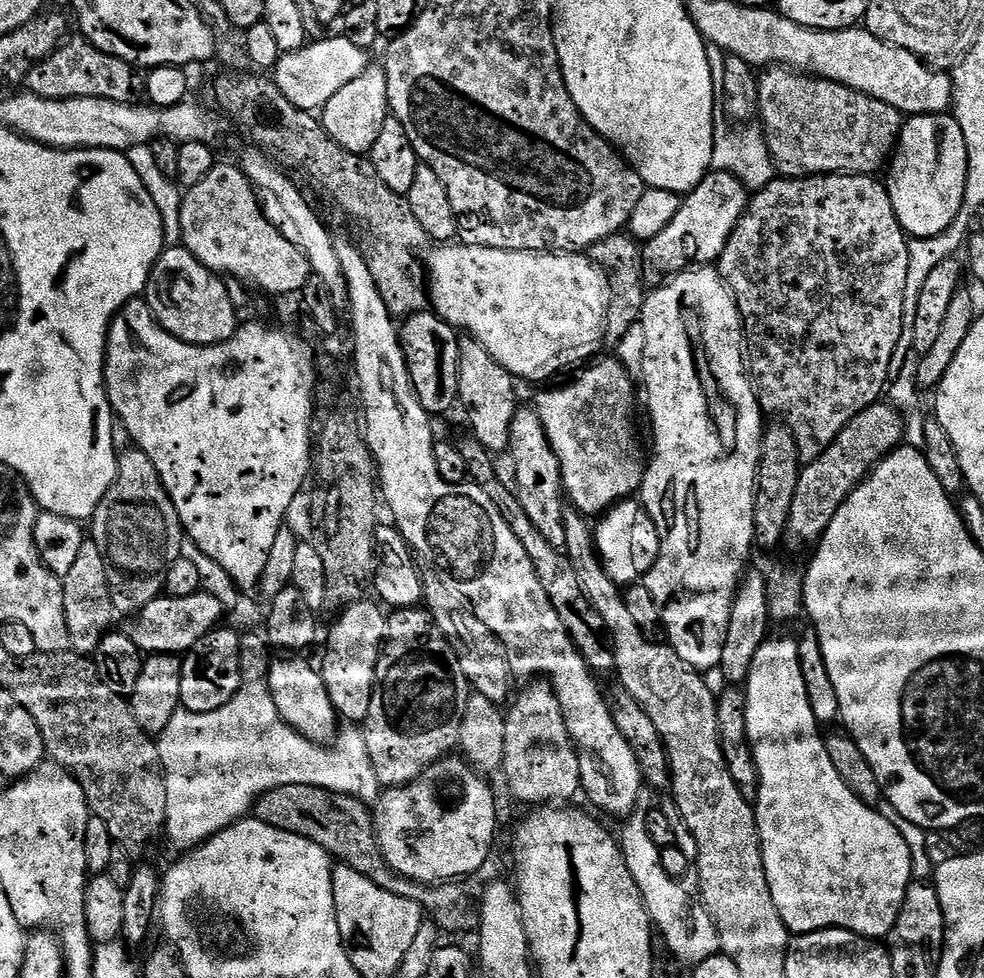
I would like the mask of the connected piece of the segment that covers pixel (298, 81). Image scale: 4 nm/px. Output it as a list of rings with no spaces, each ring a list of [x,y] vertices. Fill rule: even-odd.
[[[336,34],[329,40],[324,39],[317,39],[299,48],[297,52],[283,53],[274,69],[274,82],[278,90],[282,90],[282,94],[290,98],[294,106],[298,106],[298,110],[313,114],[319,113],[326,106],[326,102],[330,102],[330,98],[334,98],[338,90],[342,90],[342,86],[354,82],[354,78],[358,78],[358,74],[362,74],[370,66],[369,53],[354,46],[354,42],[347,40],[343,34]]]

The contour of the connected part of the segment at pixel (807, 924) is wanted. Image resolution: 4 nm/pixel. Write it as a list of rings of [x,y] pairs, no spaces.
[[[769,638],[764,645],[754,654],[754,666],[750,666],[750,674],[746,681],[744,692],[746,702],[746,730],[748,740],[752,743],[752,753],[758,766],[760,775],[760,789],[755,802],[756,833],[760,835],[760,849],[766,870],[766,882],[770,882],[770,894],[774,898],[774,906],[778,906],[778,914],[782,922],[788,927],[789,933],[817,932],[823,928],[845,928],[859,936],[867,936],[869,940],[879,941],[887,938],[896,925],[898,914],[904,905],[906,890],[913,883],[912,867],[910,866],[910,846],[906,846],[902,834],[882,818],[882,814],[873,805],[863,804],[846,782],[838,778],[838,770],[834,770],[834,762],[830,762],[830,754],[826,754],[824,736],[821,725],[816,723],[814,710],[810,710],[810,698],[806,698],[806,682],[802,682],[802,666],[798,662],[798,643],[792,640],[775,640]]]

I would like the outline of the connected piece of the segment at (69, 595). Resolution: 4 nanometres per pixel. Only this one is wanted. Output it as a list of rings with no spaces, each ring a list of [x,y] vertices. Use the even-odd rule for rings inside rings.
[[[90,538],[85,539],[78,559],[70,574],[62,577],[64,581],[64,605],[66,622],[70,626],[71,651],[79,656],[91,657],[98,650],[102,638],[113,627],[114,609],[110,598],[111,586],[108,584],[108,567],[102,558],[102,550]],[[112,624],[112,625],[111,625]]]

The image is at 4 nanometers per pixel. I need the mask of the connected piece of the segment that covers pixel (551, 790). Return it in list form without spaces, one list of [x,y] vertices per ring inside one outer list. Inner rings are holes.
[[[532,682],[525,688],[528,689],[511,701],[504,717],[504,780],[513,798],[524,804],[532,804],[528,806],[571,801],[568,799],[575,792],[579,793],[581,787],[578,749],[572,744],[573,733],[566,730],[568,719],[562,714],[562,706],[551,684]]]

